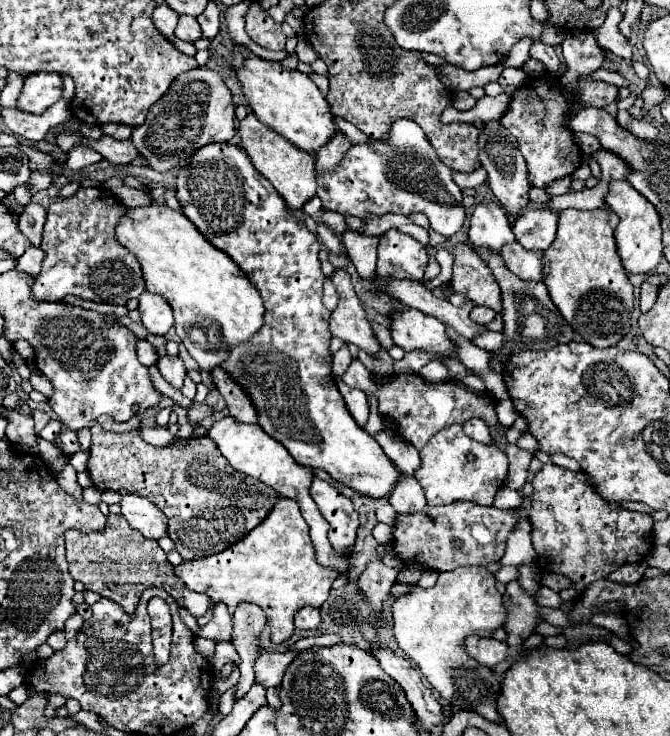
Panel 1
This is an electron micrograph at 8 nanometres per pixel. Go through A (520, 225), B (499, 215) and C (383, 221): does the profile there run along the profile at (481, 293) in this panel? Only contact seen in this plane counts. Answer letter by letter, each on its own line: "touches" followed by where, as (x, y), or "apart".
A: apart
B: touches (472, 246)
C: apart

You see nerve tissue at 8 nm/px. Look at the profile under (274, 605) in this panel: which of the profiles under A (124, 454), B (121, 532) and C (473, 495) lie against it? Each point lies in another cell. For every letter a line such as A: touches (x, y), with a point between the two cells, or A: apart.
A: touches (237, 541)
B: touches (192, 589)
C: apart

